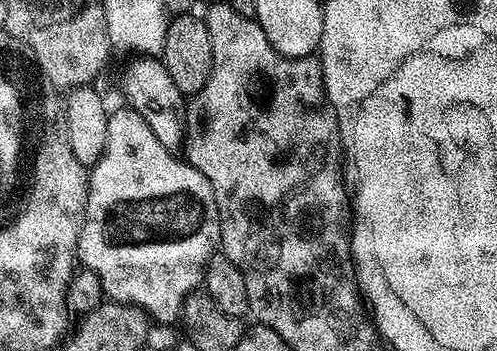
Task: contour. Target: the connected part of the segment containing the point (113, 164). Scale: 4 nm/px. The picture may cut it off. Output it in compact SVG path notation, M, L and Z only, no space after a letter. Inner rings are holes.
M131 107L124 108L110 112L105 154L92 166L89 175L87 207L81 222L81 237L77 240L79 261L99 275L109 301L136 305L154 322L176 322L185 296L204 282L205 265L219 249L221 220L215 191L211 191L211 183L207 183L203 171L155 139L155 131L147 127L143 115Z

